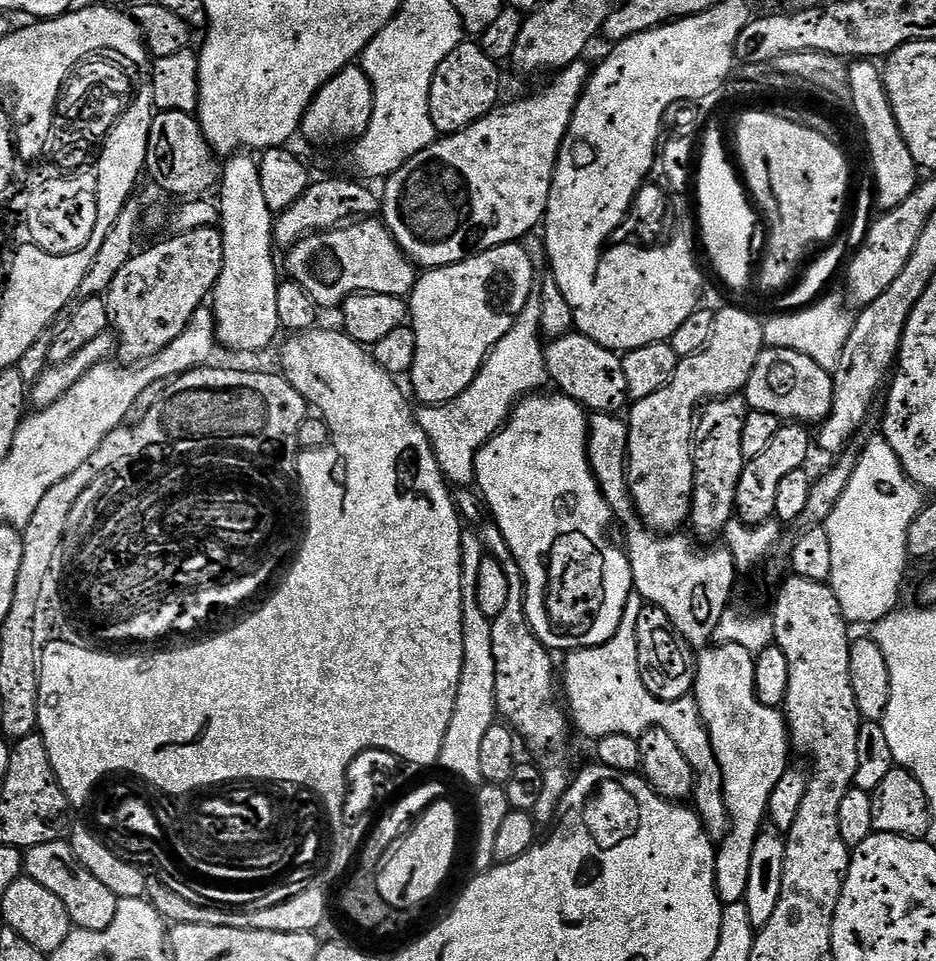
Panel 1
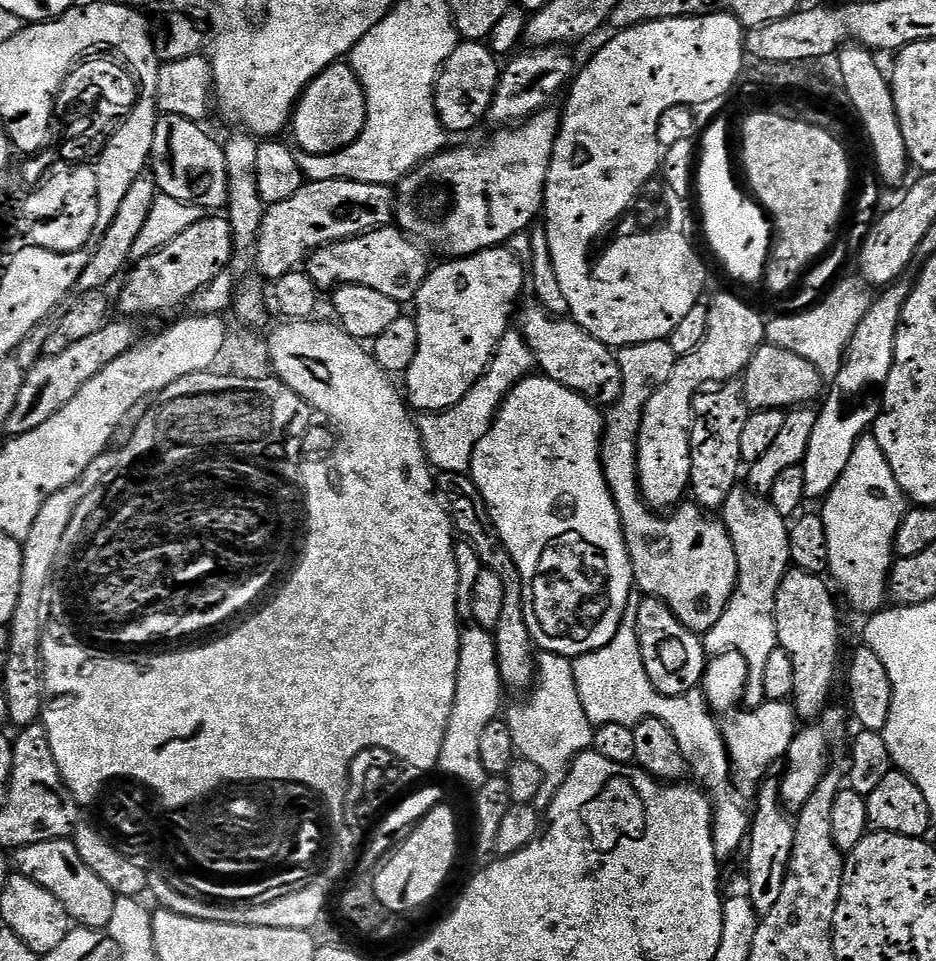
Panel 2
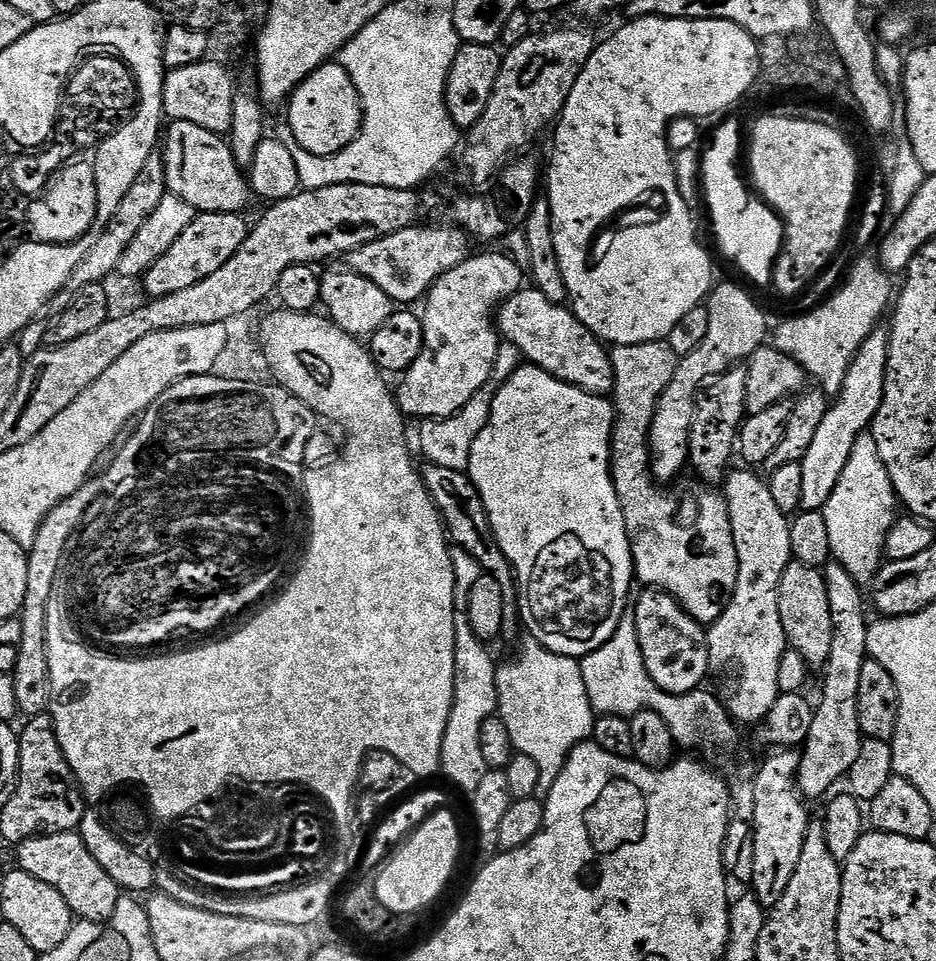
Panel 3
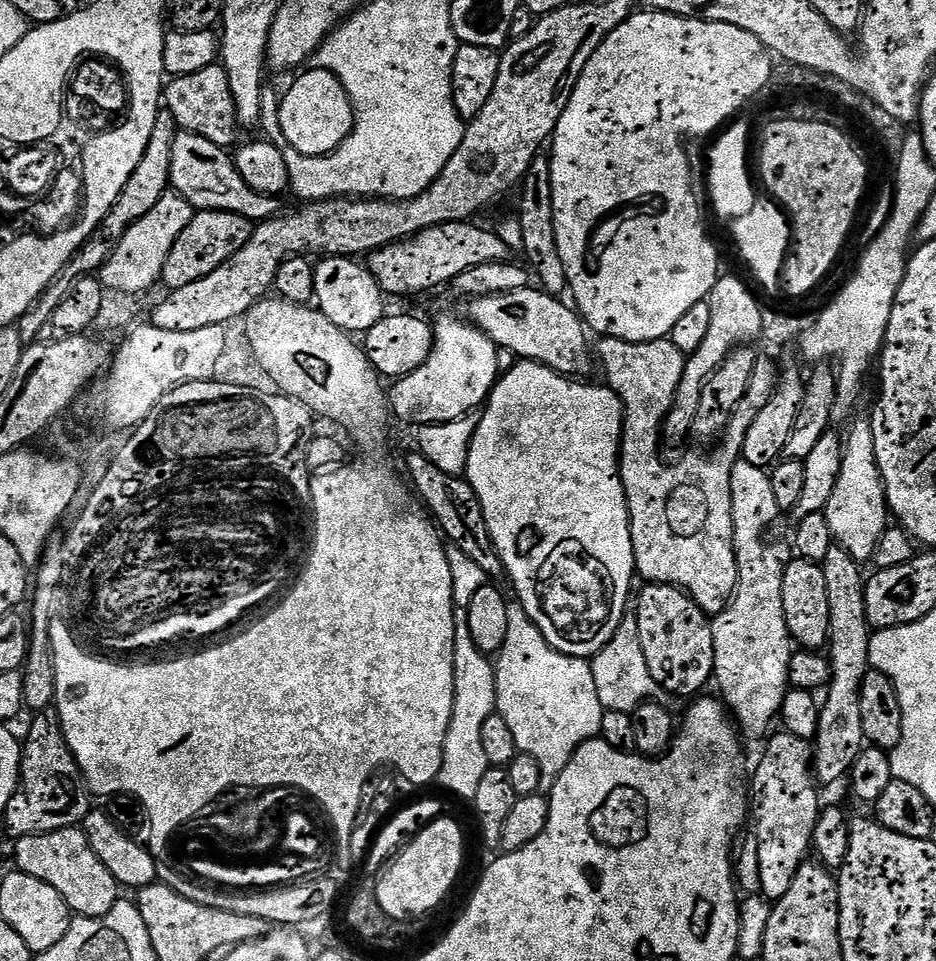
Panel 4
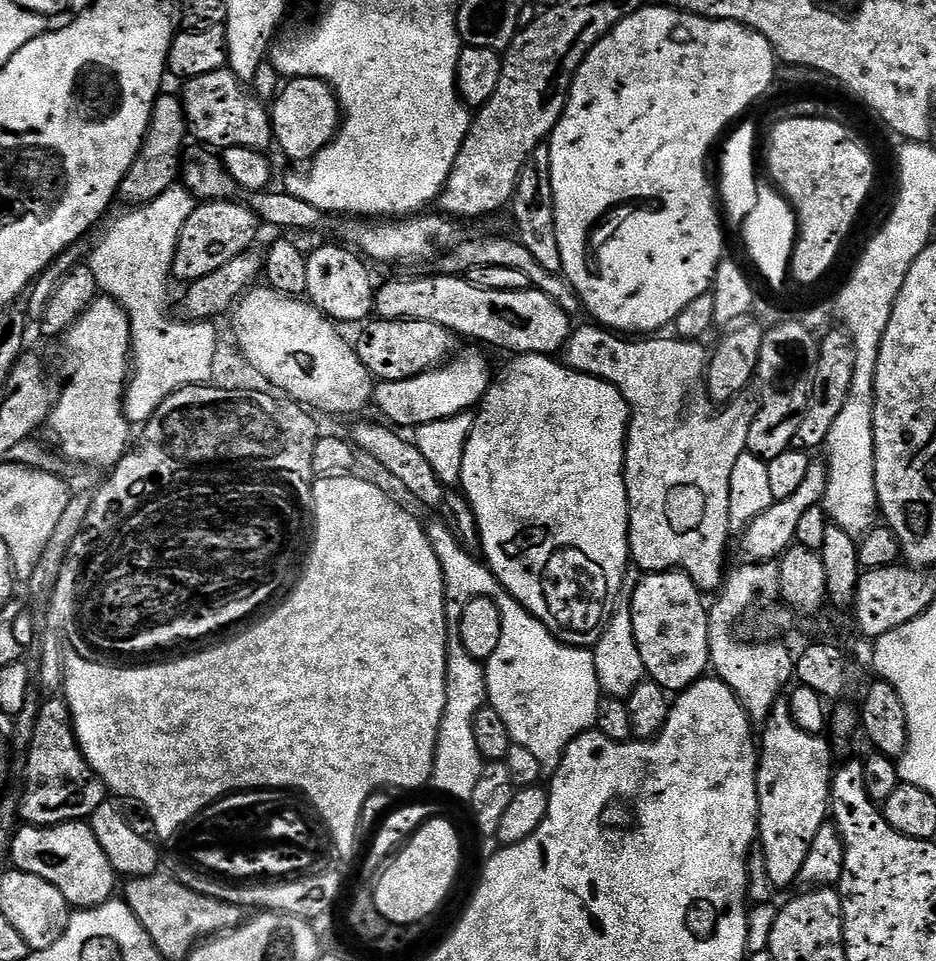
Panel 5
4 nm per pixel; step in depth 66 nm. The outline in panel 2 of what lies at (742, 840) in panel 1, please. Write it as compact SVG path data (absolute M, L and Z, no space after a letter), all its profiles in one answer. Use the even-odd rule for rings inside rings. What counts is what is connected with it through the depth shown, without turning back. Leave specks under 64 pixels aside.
M727 652L707 661L702 691L720 721L728 757L732 759L732 782L741 795L752 798L769 779L768 771L788 755L790 742L794 742L798 731L798 717L788 700L770 700L756 708L743 707L747 685L748 663L742 654Z

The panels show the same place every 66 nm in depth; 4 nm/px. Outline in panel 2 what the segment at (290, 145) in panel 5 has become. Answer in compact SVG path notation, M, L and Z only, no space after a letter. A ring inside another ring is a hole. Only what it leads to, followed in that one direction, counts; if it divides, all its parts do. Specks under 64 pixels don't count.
M337 62L331 64L322 74L318 74L318 78L314 78L308 89L300 95L300 101L297 102L296 111L290 121L290 133L292 132L293 138L296 139L295 147L301 153L309 156L329 156L350 147L364 133L367 117L368 103L360 79L354 74L351 63Z

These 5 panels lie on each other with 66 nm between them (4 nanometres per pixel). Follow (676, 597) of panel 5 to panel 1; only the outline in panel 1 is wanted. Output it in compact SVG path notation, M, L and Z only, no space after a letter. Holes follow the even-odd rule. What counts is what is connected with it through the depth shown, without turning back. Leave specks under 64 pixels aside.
M645 603L642 614L638 614L638 670L642 674L642 682L646 682L646 690L654 694L654 698L663 700L683 700L696 687L696 657L697 653L678 634L674 622L666 618L666 610L655 608L653 604Z

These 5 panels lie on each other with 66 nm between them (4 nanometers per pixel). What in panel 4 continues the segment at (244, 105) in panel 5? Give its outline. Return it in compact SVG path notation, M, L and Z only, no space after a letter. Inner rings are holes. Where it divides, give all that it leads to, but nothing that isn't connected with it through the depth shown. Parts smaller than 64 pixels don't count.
M219 63L206 66L206 70L198 70L198 74L169 79L162 100L166 111L174 118L177 129L210 138L210 142L225 150L231 149L237 143L236 132L241 131L240 119L236 117L230 78L226 78L226 70Z

